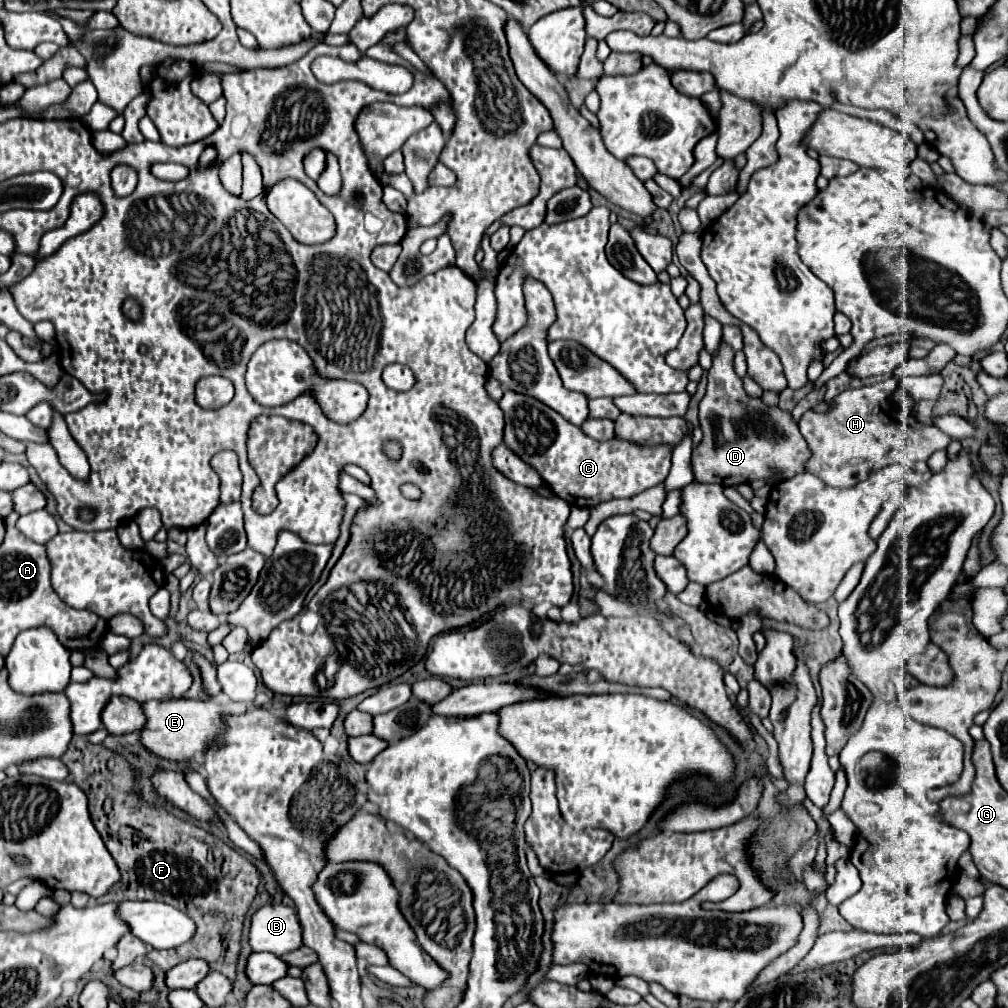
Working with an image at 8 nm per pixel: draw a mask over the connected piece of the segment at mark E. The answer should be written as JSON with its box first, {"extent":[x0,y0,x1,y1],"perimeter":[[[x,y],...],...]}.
{"extent":[140,700,248,762],"perimeter":[[[150,700],[142,704],[142,710],[146,712],[146,724],[140,730],[140,742],[154,752],[160,758],[166,760],[178,760],[186,762],[190,760],[196,752],[204,752],[208,748],[210,738],[214,738],[218,732],[222,732],[222,720],[220,716],[224,712],[228,714],[240,714],[248,708],[244,702],[228,702],[228,706],[216,704],[214,700]]]}

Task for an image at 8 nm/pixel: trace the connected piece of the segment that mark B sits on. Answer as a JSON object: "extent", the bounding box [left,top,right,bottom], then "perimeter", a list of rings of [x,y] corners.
{"extent":[248,904,302,956],"perimeter":[[[266,904],[252,914],[248,942],[252,952],[274,952],[282,956],[288,950],[268,948],[300,948],[302,932],[294,908],[286,904]]]}

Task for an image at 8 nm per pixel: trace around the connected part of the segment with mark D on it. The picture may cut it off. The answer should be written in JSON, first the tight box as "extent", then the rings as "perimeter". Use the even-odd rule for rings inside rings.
{"extent":[692,340,810,488],"perimeter":[[[722,340],[712,358],[706,396],[700,402],[700,426],[704,438],[692,450],[692,472],[696,482],[716,482],[728,488],[764,480],[768,486],[774,486],[784,478],[806,472],[810,448],[800,434],[792,412],[782,410],[780,406],[768,406],[762,398],[752,398],[744,390],[742,378],[734,370],[734,352],[730,352]]]}

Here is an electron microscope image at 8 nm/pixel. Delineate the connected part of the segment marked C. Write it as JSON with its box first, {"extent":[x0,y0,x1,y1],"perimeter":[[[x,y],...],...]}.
{"extent":[500,390,674,508],"perimeter":[[[510,390],[504,392],[500,406],[506,418],[504,444],[532,464],[552,492],[570,506],[592,508],[606,500],[636,496],[646,488],[654,488],[654,484],[662,484],[670,472],[674,450],[670,444],[656,444],[650,448],[618,438],[602,442],[590,440],[590,436],[584,436],[578,426],[564,420],[550,406]]]}

